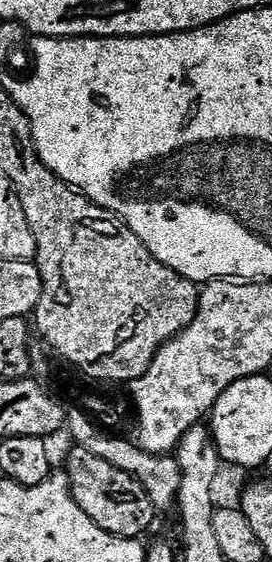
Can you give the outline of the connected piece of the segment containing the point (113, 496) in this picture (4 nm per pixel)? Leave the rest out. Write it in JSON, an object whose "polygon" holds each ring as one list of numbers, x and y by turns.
{"polygon":[[77,446,71,448,68,455,68,480,72,486,74,501,78,501,78,509,94,521,106,533,114,533,118,537,140,539,152,527,152,522,158,518,156,507,150,501,146,489,133,475,119,471,110,461,102,461,102,457,94,457,90,449]]}

